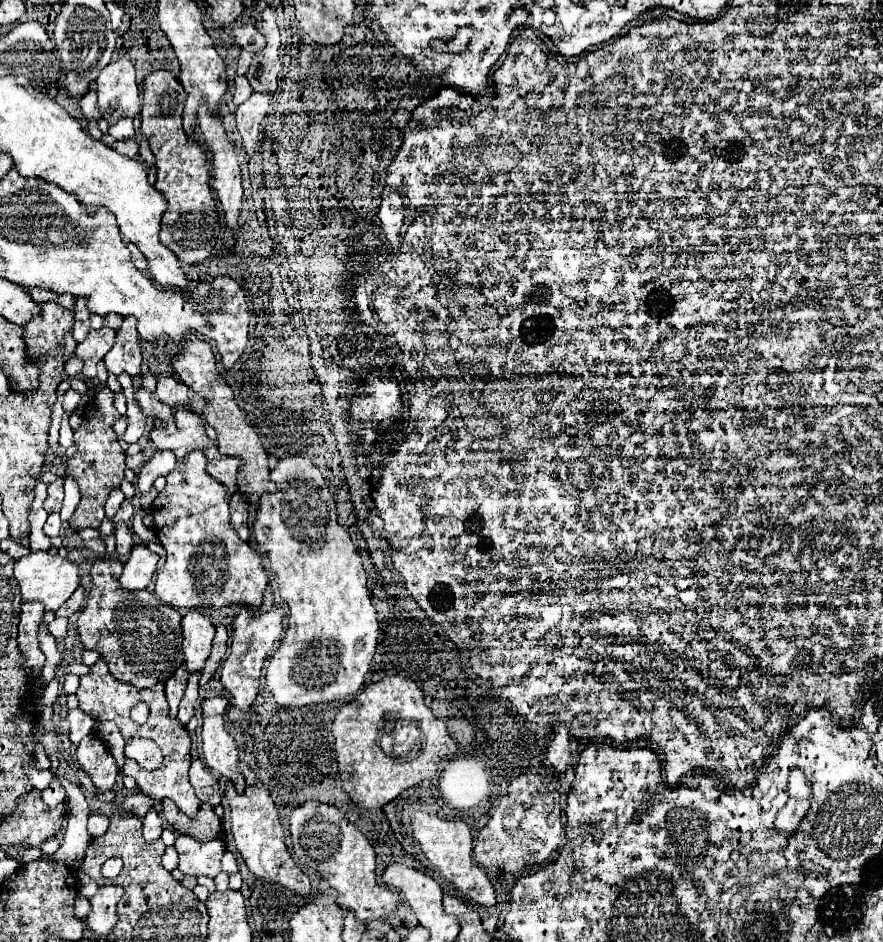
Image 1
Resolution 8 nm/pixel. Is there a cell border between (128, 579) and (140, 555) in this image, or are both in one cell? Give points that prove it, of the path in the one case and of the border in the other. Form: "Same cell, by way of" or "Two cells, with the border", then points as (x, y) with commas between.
Same cell, by way of (133, 567)

